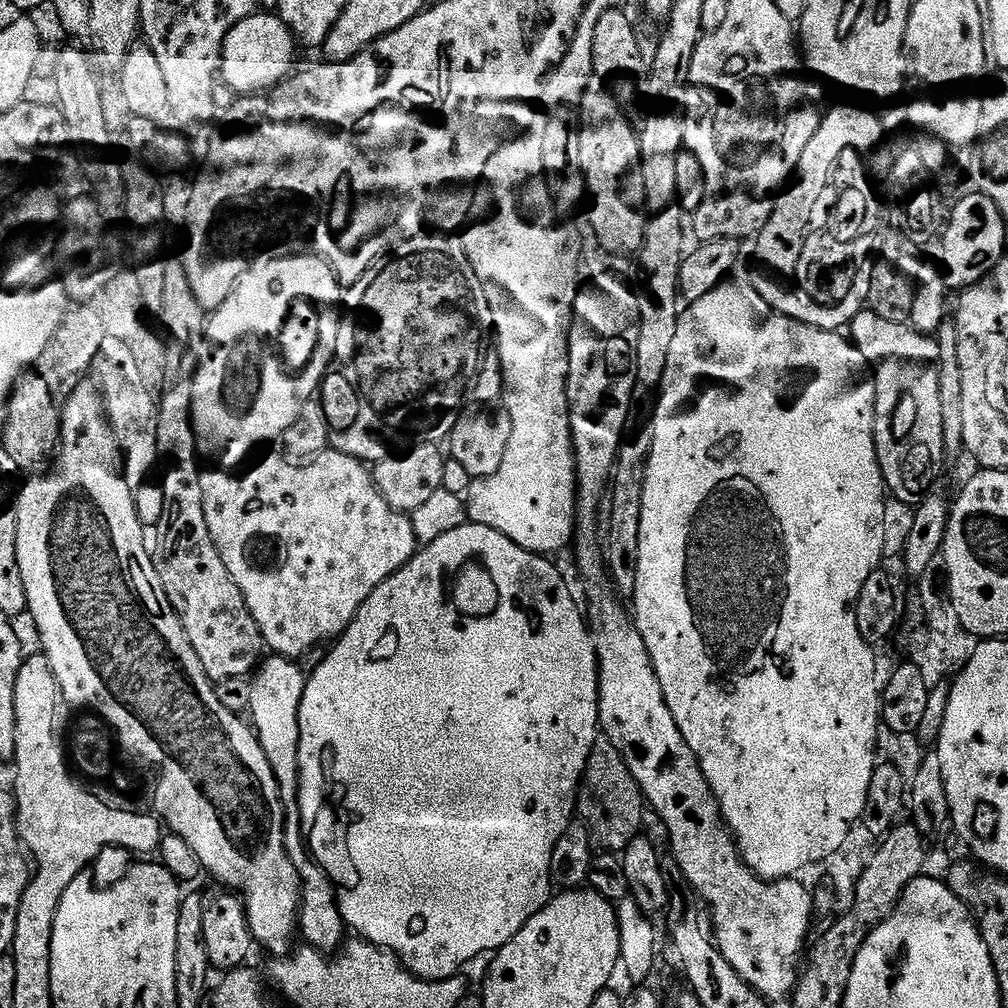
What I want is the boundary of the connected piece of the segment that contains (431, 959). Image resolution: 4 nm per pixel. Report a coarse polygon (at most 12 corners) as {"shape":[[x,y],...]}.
{"shape":[[467,522],[307,677],[300,822],[421,980],[550,899],[585,613]]}

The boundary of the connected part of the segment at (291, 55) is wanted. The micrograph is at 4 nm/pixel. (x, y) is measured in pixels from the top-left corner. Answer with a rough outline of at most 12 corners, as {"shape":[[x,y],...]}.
{"shape":[[276,14],[226,34],[219,79],[263,94],[288,79],[297,41]]}

